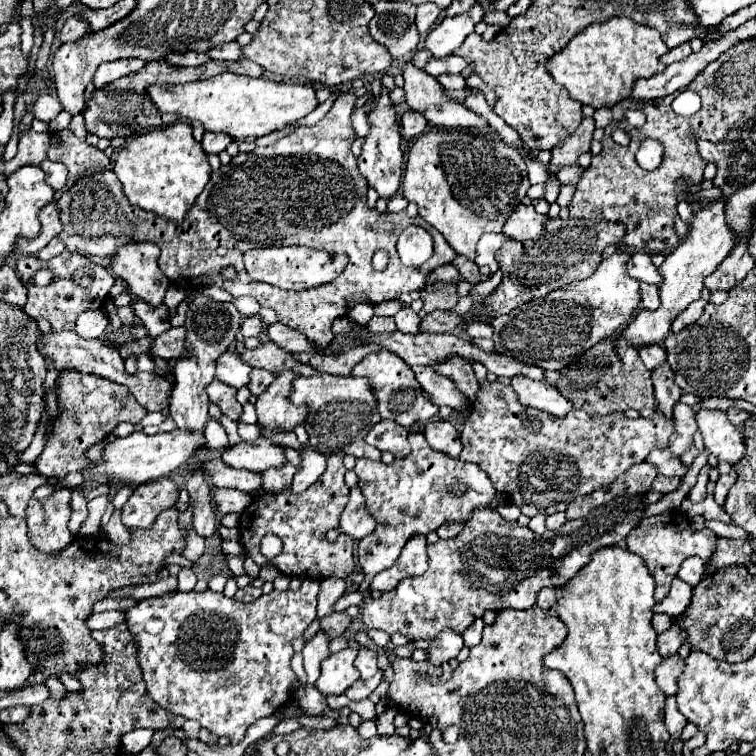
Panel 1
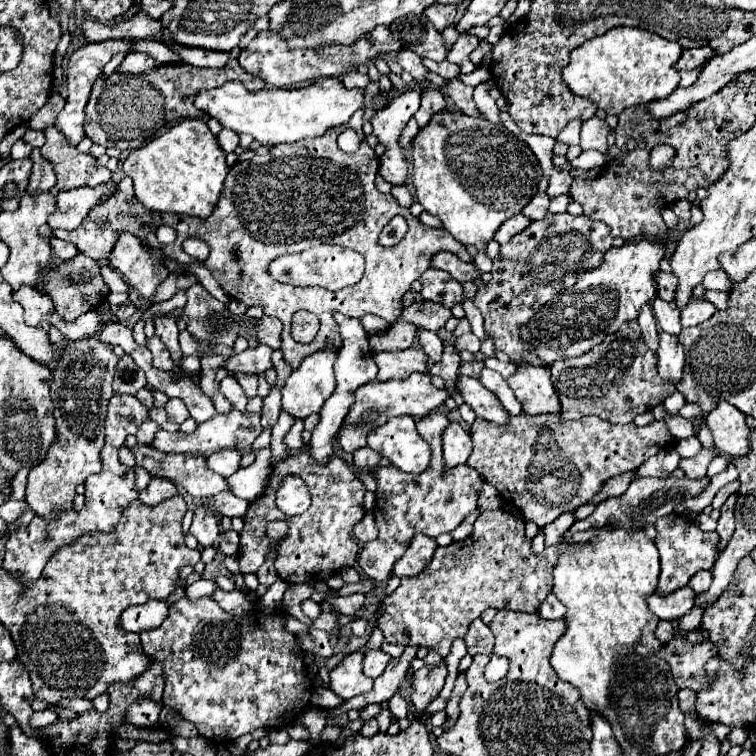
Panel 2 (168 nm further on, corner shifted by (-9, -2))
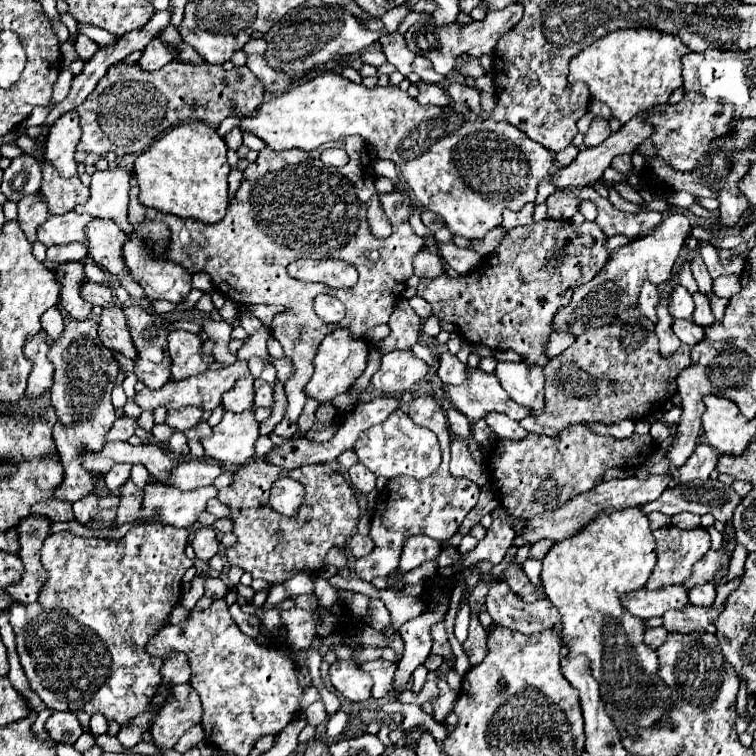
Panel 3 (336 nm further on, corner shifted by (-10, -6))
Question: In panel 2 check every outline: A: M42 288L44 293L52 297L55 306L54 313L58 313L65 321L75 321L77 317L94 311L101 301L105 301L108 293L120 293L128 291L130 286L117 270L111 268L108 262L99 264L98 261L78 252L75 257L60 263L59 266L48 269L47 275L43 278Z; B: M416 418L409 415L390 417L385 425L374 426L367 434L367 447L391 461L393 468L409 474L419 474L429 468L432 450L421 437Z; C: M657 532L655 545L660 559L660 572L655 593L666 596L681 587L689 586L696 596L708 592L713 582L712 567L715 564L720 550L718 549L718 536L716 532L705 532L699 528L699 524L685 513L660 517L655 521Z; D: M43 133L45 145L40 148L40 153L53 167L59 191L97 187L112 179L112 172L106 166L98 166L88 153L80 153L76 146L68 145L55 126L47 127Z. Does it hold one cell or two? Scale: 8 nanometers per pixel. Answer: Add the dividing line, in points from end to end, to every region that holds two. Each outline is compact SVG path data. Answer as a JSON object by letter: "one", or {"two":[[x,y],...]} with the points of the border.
{"A":{"two":[[100,264],[100,275],[104,284],[110,290]]},"B":"one","C":{"two":[[711,570],[704,569],[698,571],[688,581],[688,585]]},"D":"one"}

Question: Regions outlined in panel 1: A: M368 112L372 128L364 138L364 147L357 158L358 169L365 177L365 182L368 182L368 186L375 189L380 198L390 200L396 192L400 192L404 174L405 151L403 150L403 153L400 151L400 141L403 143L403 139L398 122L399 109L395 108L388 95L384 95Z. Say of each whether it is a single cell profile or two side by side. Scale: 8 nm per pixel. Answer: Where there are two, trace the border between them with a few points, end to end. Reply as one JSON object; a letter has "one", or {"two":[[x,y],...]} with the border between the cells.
{"A":"one"}

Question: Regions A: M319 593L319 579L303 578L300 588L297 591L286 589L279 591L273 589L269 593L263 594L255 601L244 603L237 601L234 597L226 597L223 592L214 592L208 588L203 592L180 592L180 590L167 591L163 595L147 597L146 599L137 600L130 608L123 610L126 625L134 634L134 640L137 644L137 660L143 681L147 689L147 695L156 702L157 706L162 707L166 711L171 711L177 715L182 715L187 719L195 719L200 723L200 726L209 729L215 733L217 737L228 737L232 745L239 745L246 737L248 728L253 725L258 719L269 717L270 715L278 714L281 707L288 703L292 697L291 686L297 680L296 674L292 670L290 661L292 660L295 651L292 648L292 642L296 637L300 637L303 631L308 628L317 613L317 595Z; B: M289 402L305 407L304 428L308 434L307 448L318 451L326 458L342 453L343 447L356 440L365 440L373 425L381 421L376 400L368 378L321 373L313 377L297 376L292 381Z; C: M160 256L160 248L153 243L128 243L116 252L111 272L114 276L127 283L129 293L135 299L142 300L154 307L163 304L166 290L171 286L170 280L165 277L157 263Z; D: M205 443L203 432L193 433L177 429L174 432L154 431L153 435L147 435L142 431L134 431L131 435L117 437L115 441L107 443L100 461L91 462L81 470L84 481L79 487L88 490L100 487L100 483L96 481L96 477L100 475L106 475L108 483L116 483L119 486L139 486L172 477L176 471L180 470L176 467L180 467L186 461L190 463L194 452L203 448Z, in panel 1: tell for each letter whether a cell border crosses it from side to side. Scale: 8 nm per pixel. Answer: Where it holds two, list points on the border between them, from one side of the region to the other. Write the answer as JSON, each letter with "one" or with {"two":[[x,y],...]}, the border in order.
{"A":"one","B":"one","C":"one","D":"one"}

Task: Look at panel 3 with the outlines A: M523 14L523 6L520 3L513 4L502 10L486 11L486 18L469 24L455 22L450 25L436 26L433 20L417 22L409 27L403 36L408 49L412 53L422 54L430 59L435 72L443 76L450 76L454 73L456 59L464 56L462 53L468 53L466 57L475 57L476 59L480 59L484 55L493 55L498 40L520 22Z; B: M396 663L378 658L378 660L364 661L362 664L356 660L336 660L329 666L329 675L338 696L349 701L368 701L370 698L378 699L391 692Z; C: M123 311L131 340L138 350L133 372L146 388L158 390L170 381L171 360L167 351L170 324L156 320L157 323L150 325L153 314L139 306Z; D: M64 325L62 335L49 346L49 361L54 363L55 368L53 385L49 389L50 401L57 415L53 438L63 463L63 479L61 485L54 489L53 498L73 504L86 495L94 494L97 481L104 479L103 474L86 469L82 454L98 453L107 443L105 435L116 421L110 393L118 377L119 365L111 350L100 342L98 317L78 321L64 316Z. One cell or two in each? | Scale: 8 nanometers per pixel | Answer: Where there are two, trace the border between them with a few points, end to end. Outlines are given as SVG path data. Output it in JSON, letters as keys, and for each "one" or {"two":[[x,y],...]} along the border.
{"A":"one","B":{"two":[[360,664],[369,674],[372,681],[370,692],[372,697]]},"C":"one","D":"one"}

